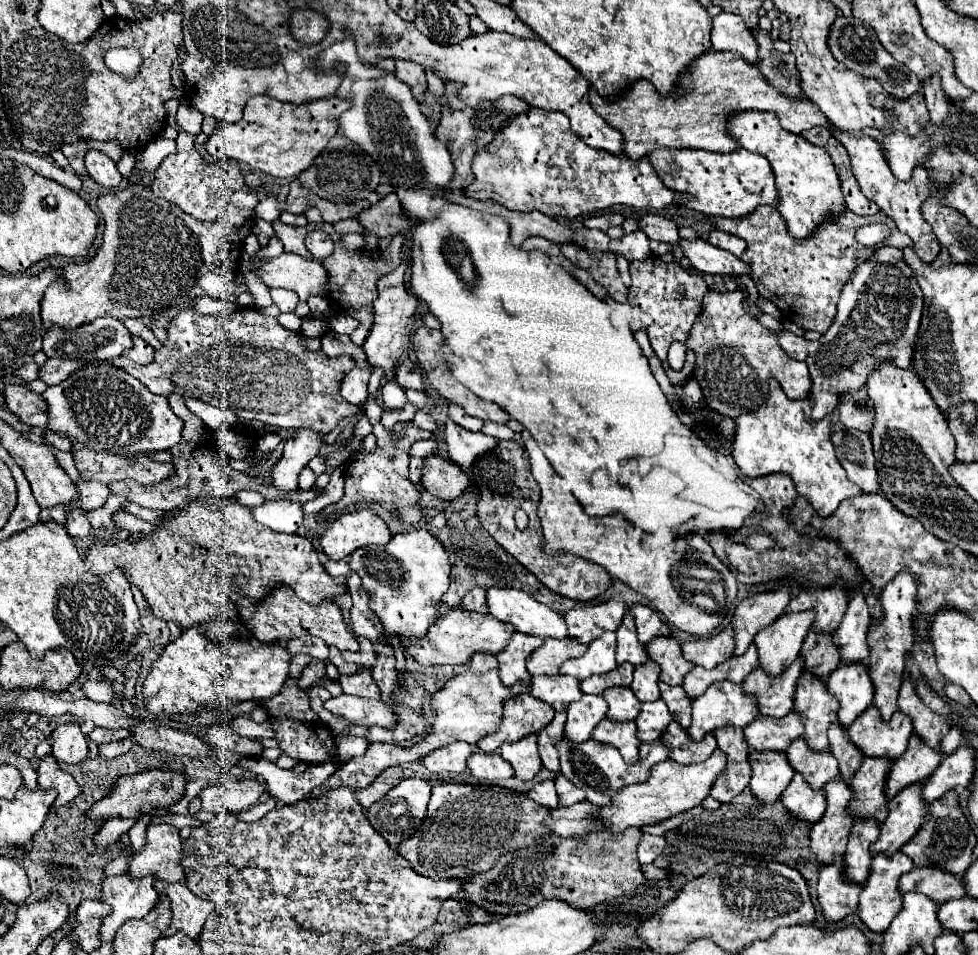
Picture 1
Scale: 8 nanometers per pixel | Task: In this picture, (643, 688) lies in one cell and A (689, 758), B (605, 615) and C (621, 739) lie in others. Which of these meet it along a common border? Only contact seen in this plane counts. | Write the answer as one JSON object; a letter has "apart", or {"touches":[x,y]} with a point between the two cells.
{"A":"apart","B":"apart","C":"apart"}

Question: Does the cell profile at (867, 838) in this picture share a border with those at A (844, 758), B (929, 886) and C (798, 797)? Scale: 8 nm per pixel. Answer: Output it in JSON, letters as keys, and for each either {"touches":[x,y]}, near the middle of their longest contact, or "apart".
{"A":"apart","B":"apart","C":"apart"}

